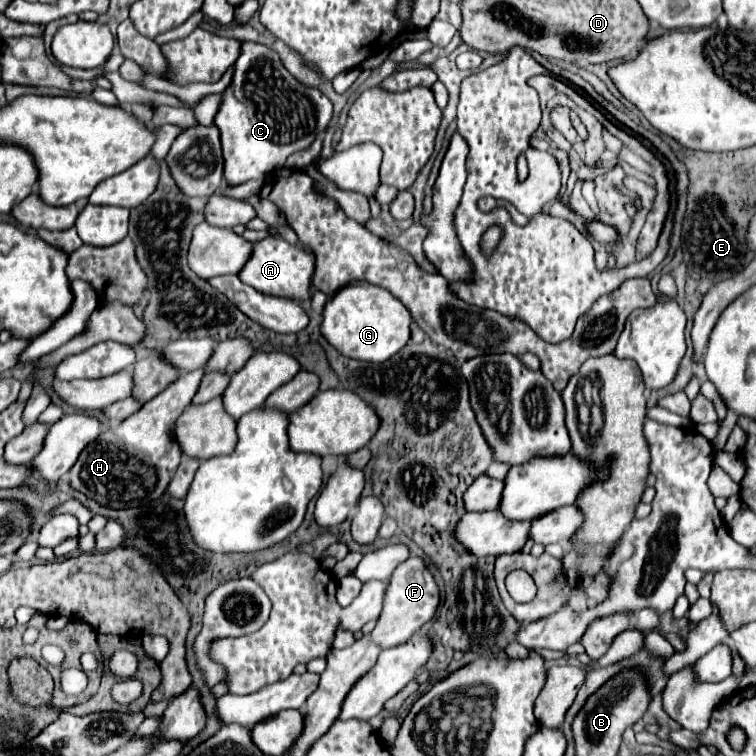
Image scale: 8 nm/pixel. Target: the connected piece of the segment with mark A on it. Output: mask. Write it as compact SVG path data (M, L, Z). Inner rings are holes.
M266 237L266 239L256 243L252 259L240 271L240 279L244 279L246 285L254 287L260 293L304 303L304 301L310 301L310 295L312 295L310 293L310 285L312 285L314 265L316 265L314 251L306 251L302 247L290 245L284 239Z

